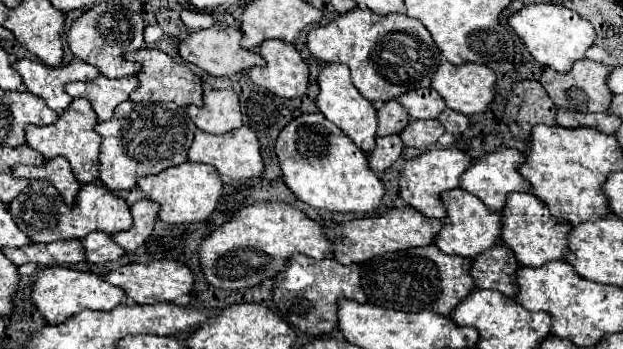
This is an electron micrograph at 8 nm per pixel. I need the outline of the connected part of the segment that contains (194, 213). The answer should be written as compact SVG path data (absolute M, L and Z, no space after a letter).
M183 163L177 167L171 167L157 175L141 177L137 183L139 189L145 191L145 195L161 205L161 219L167 223L195 223L205 221L211 217L211 213L217 209L217 203L223 195L223 181L221 175L213 165L205 163Z

